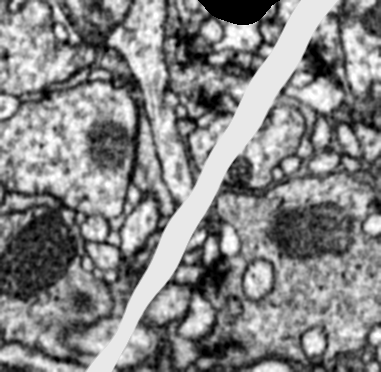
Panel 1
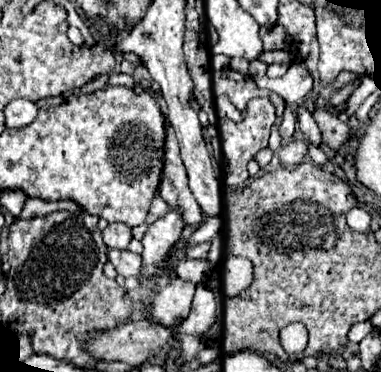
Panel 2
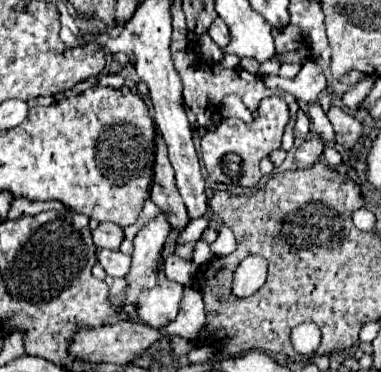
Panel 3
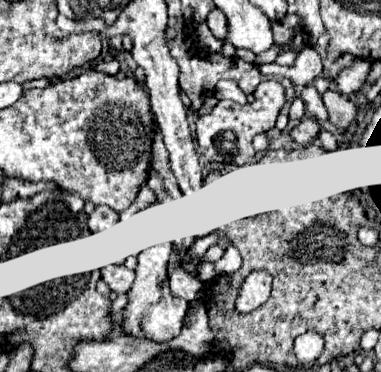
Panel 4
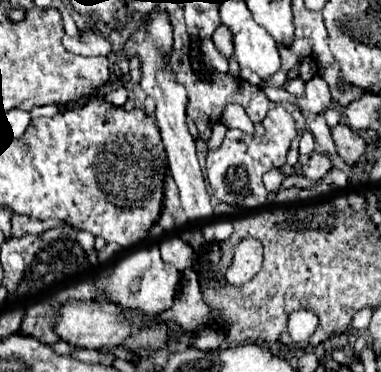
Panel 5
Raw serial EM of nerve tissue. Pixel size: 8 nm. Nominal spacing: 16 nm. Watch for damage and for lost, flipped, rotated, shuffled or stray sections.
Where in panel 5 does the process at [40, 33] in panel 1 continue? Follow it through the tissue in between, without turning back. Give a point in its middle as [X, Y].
[23, 65]

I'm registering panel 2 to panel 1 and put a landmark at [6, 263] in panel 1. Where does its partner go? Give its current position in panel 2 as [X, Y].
[31, 270]

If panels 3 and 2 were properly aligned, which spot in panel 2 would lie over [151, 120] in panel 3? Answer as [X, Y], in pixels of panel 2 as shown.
[164, 120]

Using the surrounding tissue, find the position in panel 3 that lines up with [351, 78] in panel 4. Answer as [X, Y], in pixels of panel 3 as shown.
[356, 94]

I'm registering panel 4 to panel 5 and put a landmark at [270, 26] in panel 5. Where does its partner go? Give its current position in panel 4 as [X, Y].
[265, 6]

